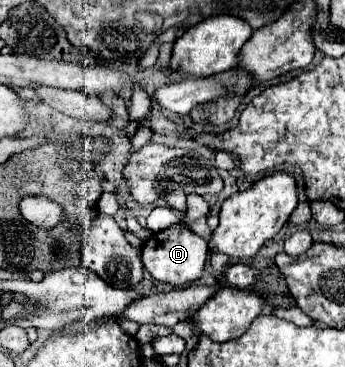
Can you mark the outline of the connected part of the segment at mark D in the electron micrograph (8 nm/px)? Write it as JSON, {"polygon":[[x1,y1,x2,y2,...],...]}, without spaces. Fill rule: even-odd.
{"polygon":[[174,223,168,229,154,233,142,245,144,269,148,269,156,281,172,287,186,287,190,281,200,279,206,257,208,257,208,243,200,235,196,235,192,229,188,229,184,223]]}

